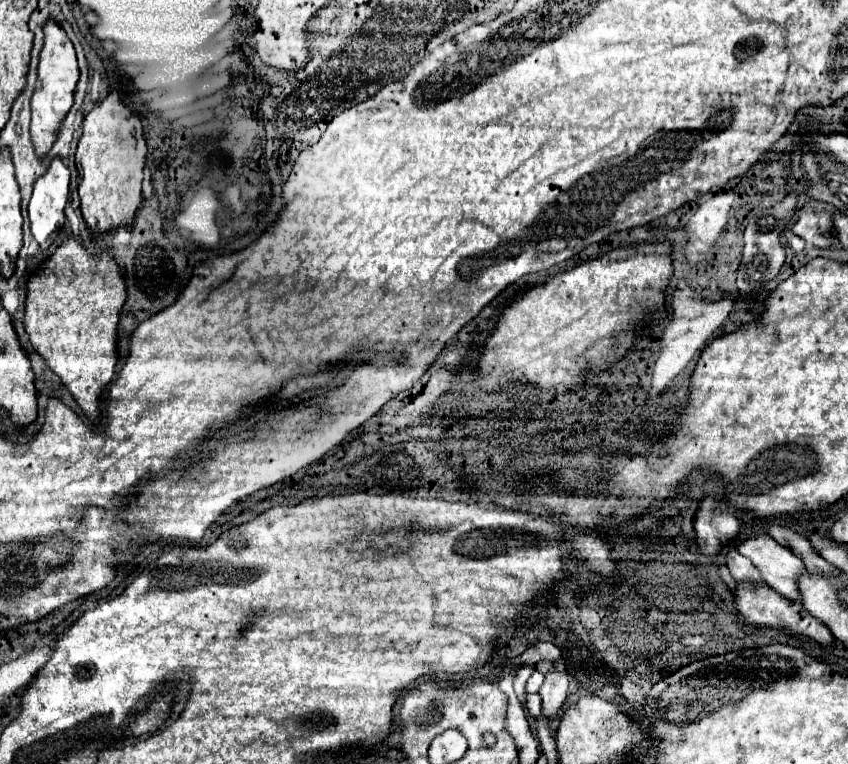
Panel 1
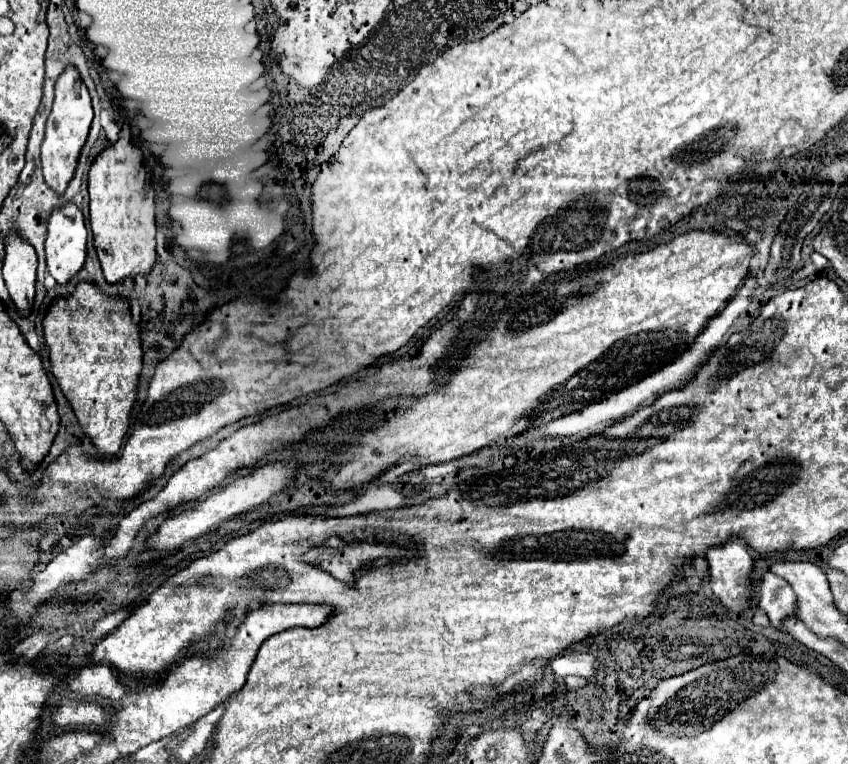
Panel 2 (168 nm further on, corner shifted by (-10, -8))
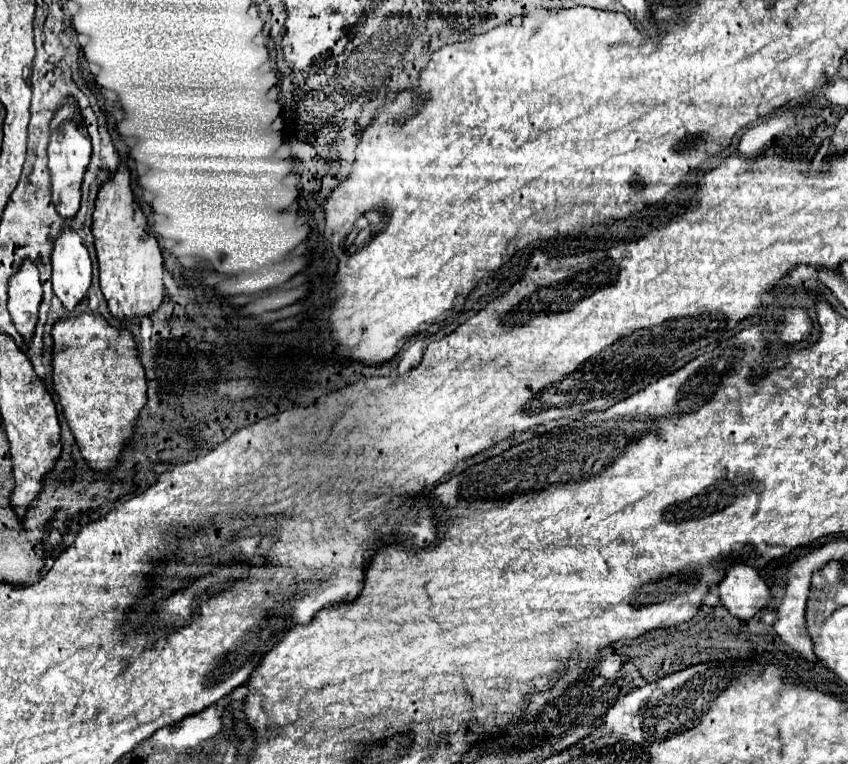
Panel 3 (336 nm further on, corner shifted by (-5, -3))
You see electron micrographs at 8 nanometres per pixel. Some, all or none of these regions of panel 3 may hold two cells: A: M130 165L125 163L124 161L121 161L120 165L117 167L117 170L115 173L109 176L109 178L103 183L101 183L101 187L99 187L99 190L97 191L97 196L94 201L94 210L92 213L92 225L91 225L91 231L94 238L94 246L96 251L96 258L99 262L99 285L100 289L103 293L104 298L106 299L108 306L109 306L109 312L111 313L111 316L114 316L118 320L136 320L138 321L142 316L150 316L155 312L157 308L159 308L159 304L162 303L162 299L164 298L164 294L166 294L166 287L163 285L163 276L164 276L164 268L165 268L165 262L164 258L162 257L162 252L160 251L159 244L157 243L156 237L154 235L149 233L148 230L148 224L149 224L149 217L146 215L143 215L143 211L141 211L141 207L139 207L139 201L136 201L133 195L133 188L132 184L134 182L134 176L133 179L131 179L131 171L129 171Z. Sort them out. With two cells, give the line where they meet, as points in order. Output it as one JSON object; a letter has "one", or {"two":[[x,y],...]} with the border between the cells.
{"A":"one"}

